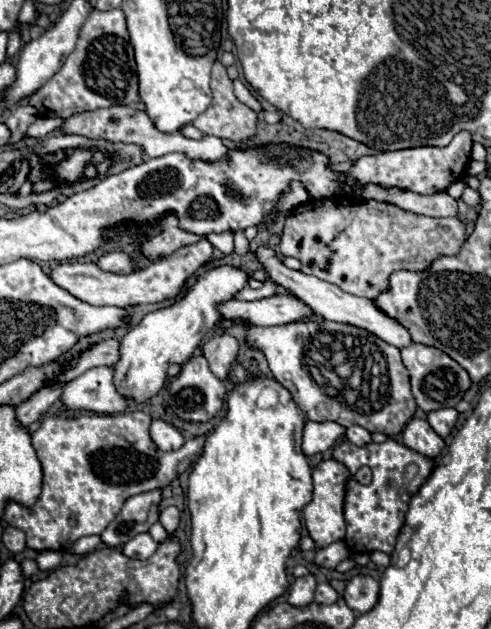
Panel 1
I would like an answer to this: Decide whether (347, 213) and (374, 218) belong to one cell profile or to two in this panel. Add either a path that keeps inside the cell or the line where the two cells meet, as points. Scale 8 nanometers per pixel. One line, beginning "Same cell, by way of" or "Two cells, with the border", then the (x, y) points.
Same cell, by way of (359, 214)

